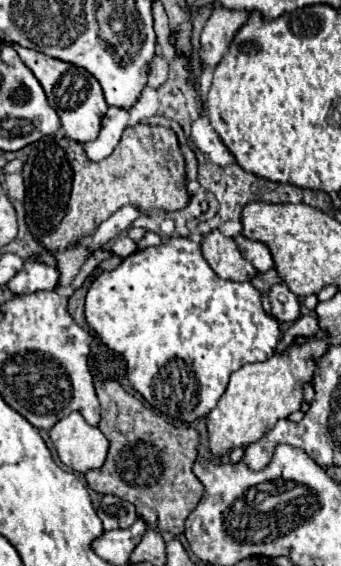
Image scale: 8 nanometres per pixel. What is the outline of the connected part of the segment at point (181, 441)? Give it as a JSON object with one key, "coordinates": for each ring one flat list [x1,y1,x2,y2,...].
{"coordinates":[[116,380,96,382,96,396,100,400,98,428,108,438,110,450,108,450,108,458,102,468,86,472,88,486,100,494,114,494,122,500,132,502,136,506,138,516,142,516,148,526,180,536,184,532,184,522,188,514,198,506,204,494,202,482,192,472,192,464,196,462,196,450,198,450,198,440,200,440,198,432,190,426,176,428,168,424,162,416,152,412,150,406,146,406,140,398,128,394]]}

